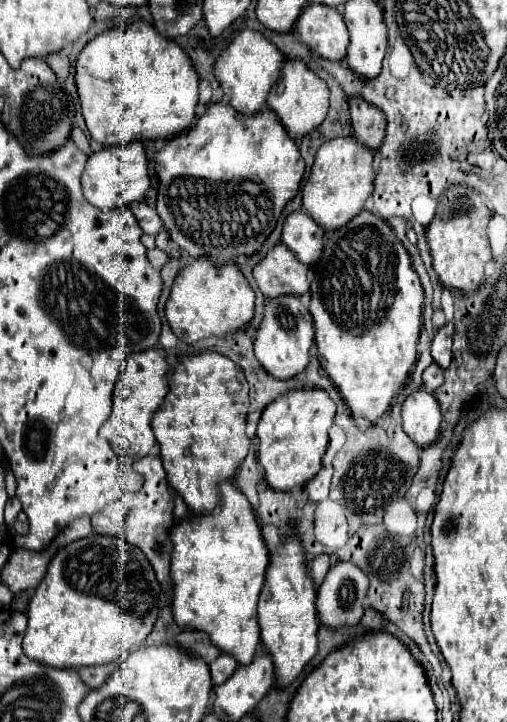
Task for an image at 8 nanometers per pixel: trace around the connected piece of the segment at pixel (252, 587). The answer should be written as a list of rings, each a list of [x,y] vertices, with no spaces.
[[[230,481],[220,485],[220,493],[220,505],[210,515],[178,521],[170,531],[174,543],[172,611],[180,627],[206,633],[220,653],[232,655],[240,665],[248,665],[260,649],[256,603],[270,557],[246,495]]]

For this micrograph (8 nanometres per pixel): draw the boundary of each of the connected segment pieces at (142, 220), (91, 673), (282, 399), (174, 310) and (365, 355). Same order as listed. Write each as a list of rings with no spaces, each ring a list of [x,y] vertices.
[[[140,201],[140,203],[130,205],[130,209],[132,209],[134,217],[138,219],[138,225],[142,227],[142,231],[144,231],[144,233],[156,235],[156,233],[160,233],[160,231],[164,229],[162,219],[158,217],[158,213],[156,213],[156,209],[154,209],[154,207],[150,207],[150,205],[146,205],[146,203],[142,203],[142,201]]]
[[[118,659],[118,661],[114,661],[114,665],[94,665],[94,669],[84,669],[84,671],[80,671],[80,677],[86,681],[86,685],[90,687],[90,689],[96,689],[96,687],[100,687],[100,683],[110,675],[110,673],[114,673],[114,669],[118,669],[118,665],[122,665],[122,659]]]
[[[322,389],[288,391],[276,397],[264,411],[258,423],[258,463],[264,469],[264,479],[274,491],[290,491],[304,487],[322,469],[322,457],[328,447],[328,431],[334,423],[336,405]]]
[[[192,259],[174,281],[166,317],[174,335],[184,343],[198,343],[204,337],[228,337],[246,329],[254,319],[254,291],[234,263],[214,267],[210,259]]]
[[[362,211],[342,229],[326,233],[324,249],[326,251],[322,253],[320,261],[312,269],[314,281],[310,291],[310,313],[314,317],[318,359],[346,401],[350,413],[354,417],[364,417],[370,425],[374,425],[390,409],[394,397],[404,387],[412,365],[416,363],[424,289],[416,271],[412,269],[412,259],[402,241],[398,241],[384,219],[368,211]]]

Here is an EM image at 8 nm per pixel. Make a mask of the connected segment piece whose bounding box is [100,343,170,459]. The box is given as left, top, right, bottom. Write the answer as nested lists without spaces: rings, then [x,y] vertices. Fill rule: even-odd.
[[[158,343],[146,349],[146,353],[130,355],[130,359],[127,359],[126,371],[122,379],[116,383],[112,415],[100,429],[100,435],[106,441],[110,441],[110,445],[118,455],[130,455],[134,459],[140,459],[140,457],[146,457],[156,443],[150,421],[152,421],[152,415],[160,409],[160,405],[166,399],[168,373],[170,373],[170,365],[166,357],[158,353],[160,347],[162,345]]]

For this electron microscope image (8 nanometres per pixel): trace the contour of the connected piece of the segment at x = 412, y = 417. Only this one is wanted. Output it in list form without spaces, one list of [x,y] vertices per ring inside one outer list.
[[[424,389],[408,395],[402,405],[402,421],[406,435],[418,445],[432,445],[440,437],[442,413],[434,395]]]

